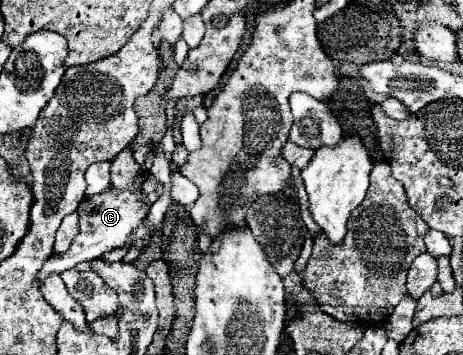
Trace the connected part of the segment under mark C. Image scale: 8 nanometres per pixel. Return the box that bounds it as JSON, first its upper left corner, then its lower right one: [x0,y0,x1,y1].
[39,174,161,280]

